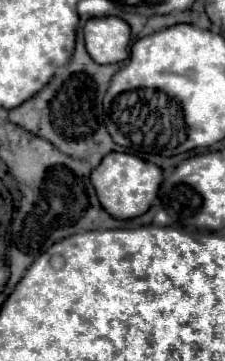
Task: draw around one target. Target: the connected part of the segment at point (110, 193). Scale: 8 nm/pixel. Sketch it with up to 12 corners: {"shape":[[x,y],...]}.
{"shape":[[129,153],[105,155],[91,173],[115,219],[147,213],[163,173]]}

